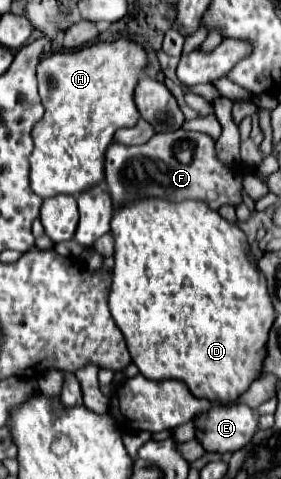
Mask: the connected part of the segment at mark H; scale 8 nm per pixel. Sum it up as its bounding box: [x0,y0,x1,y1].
[29,39,147,199]

